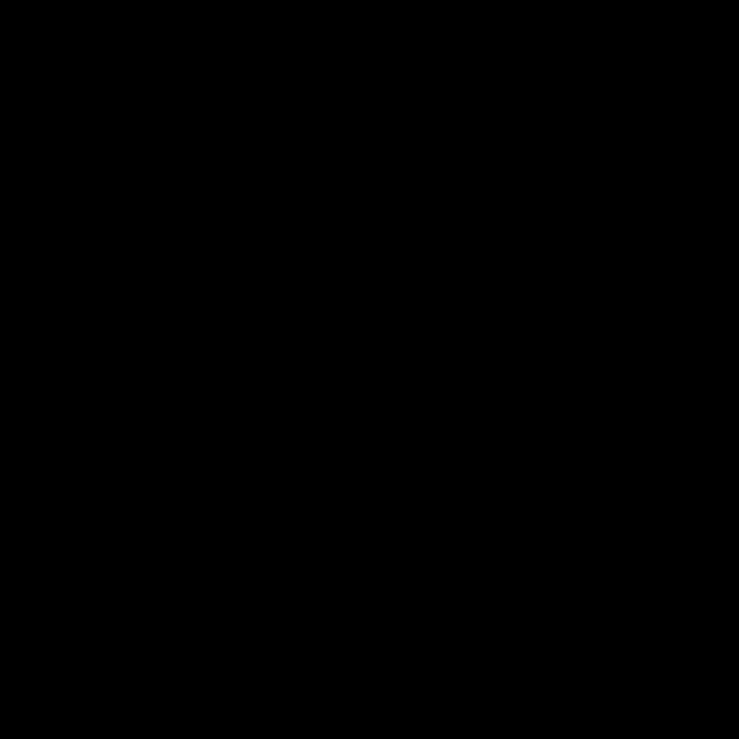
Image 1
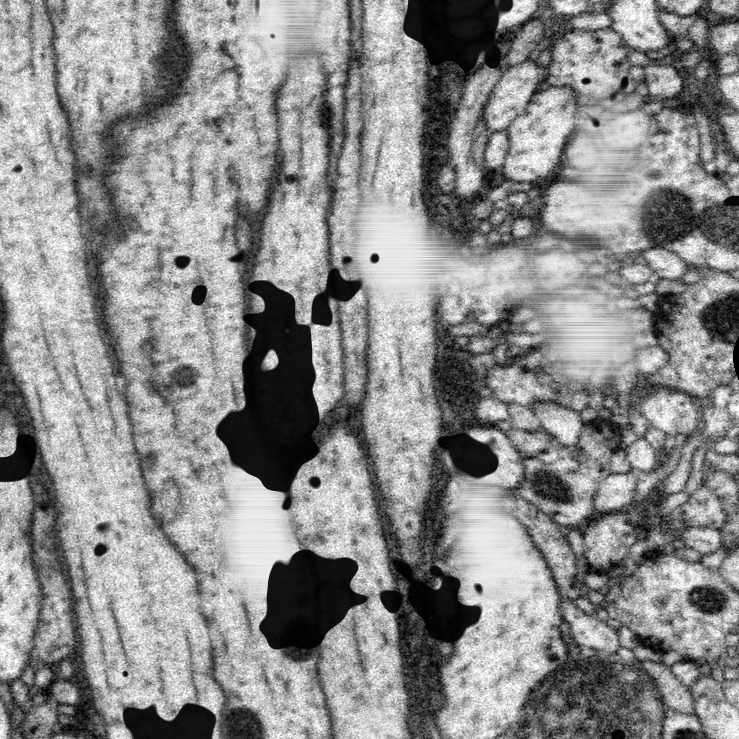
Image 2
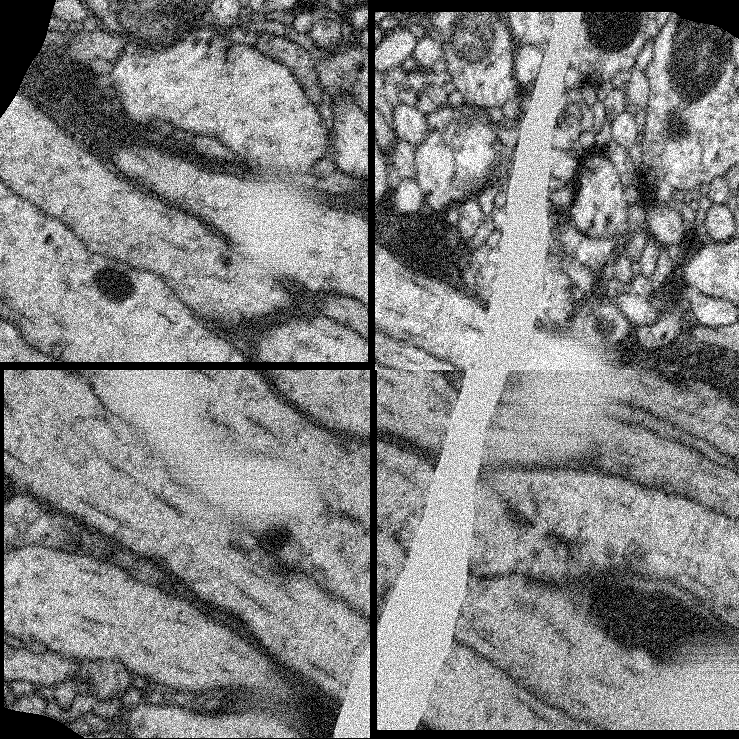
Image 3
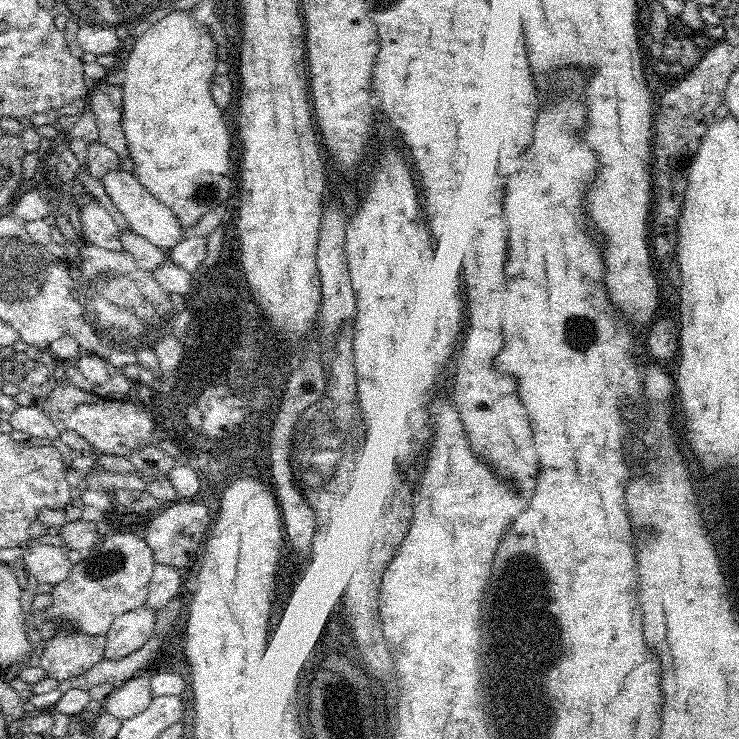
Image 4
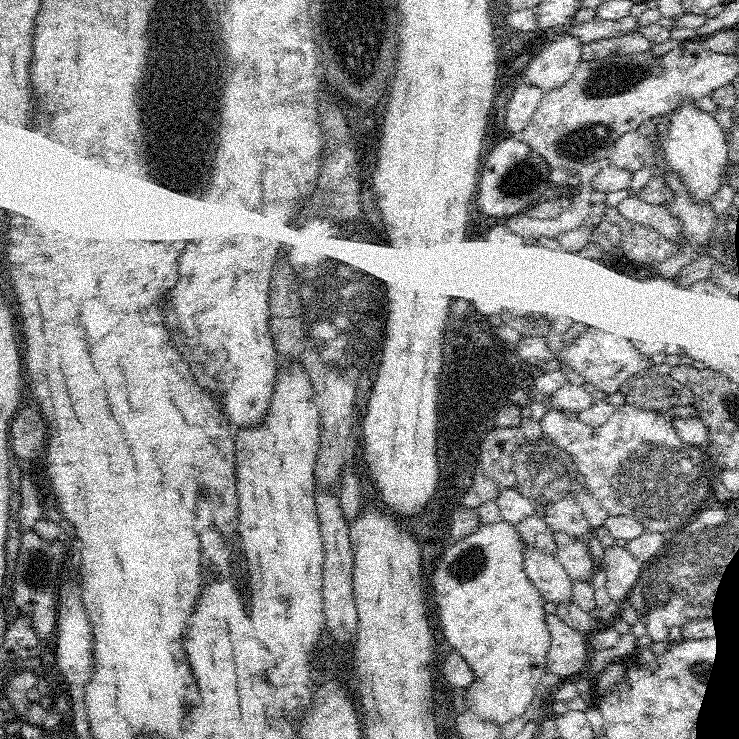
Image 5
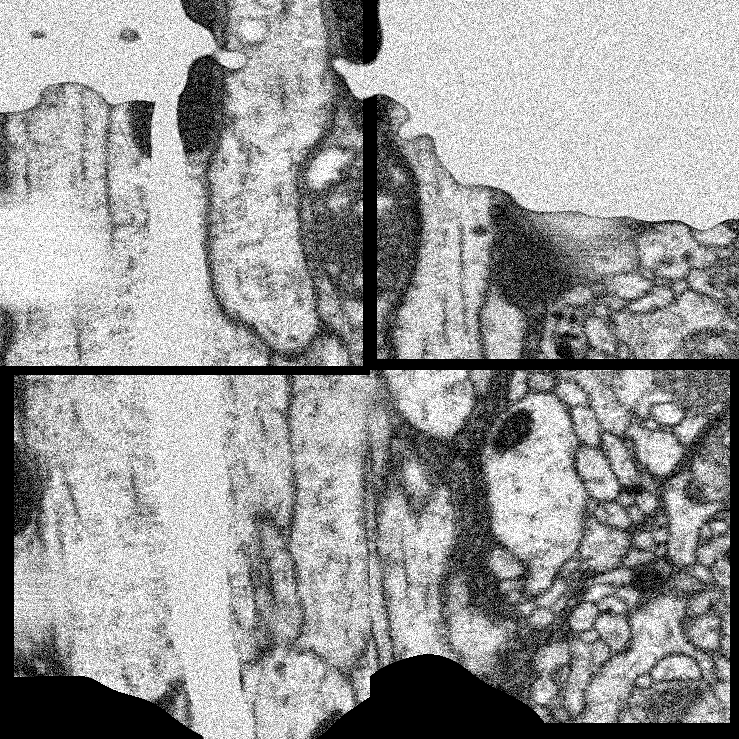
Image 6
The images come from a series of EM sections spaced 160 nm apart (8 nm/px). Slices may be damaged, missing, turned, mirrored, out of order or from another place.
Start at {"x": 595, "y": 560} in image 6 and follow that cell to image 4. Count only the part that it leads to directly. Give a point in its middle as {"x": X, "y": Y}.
{"x": 105, "y": 101}

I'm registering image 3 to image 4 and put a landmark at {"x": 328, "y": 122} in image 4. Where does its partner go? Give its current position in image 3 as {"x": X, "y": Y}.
{"x": 187, "y": 237}

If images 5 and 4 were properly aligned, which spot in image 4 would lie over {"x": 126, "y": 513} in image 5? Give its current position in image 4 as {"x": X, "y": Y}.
{"x": 568, "y": 255}

